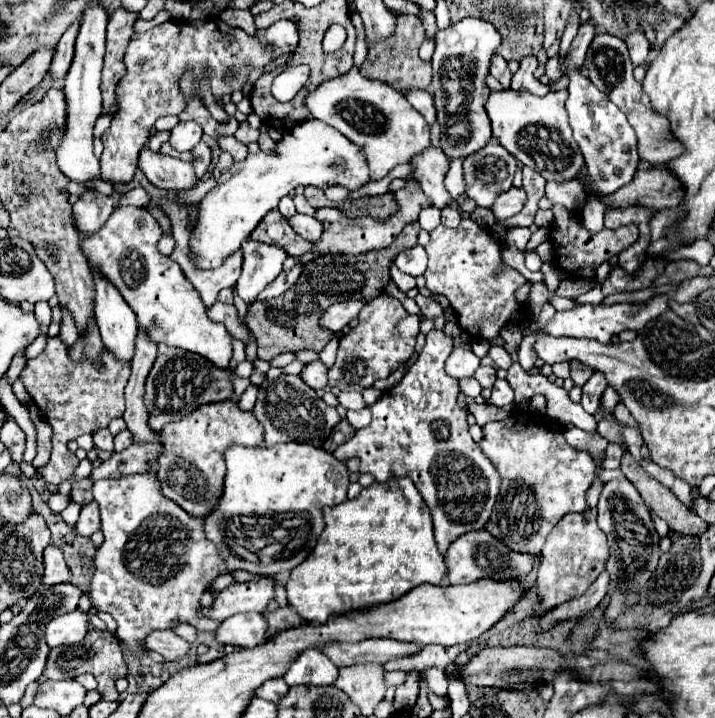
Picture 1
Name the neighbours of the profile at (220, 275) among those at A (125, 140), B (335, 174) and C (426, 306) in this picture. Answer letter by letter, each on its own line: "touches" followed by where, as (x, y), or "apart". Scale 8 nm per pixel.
A: apart
B: touches (205, 267)
C: apart

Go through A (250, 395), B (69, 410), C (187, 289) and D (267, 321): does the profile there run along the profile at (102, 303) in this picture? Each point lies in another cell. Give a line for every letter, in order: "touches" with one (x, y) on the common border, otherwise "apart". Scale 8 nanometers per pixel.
A: apart
B: touches (115, 356)
C: touches (120, 294)
D: apart

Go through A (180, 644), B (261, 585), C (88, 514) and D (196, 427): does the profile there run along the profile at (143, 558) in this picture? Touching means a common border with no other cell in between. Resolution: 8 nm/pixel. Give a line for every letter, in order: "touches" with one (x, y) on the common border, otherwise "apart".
A: touches (151, 632)
B: touches (208, 617)
C: touches (99, 511)
D: touches (173, 500)

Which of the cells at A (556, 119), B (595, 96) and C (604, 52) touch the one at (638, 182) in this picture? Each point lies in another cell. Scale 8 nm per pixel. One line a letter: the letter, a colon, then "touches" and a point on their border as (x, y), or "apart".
A: apart
B: touches (624, 185)
C: touches (652, 165)

